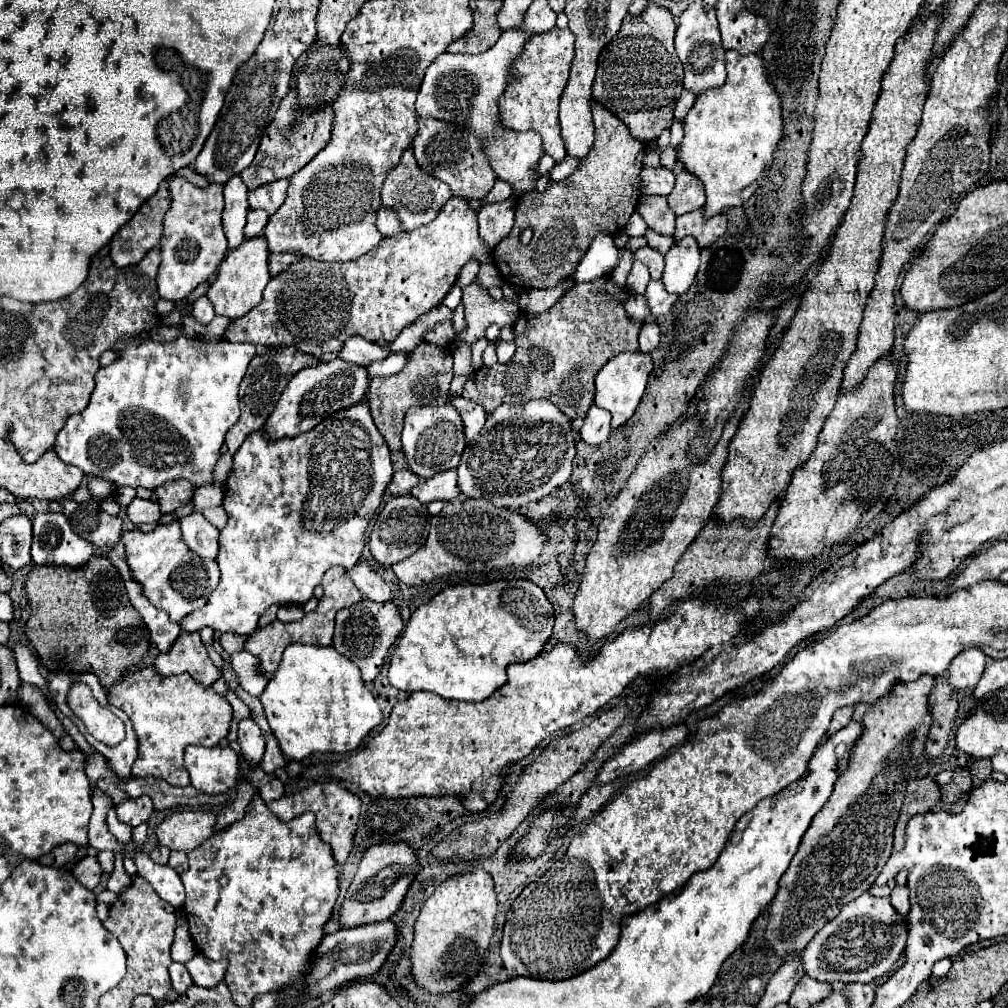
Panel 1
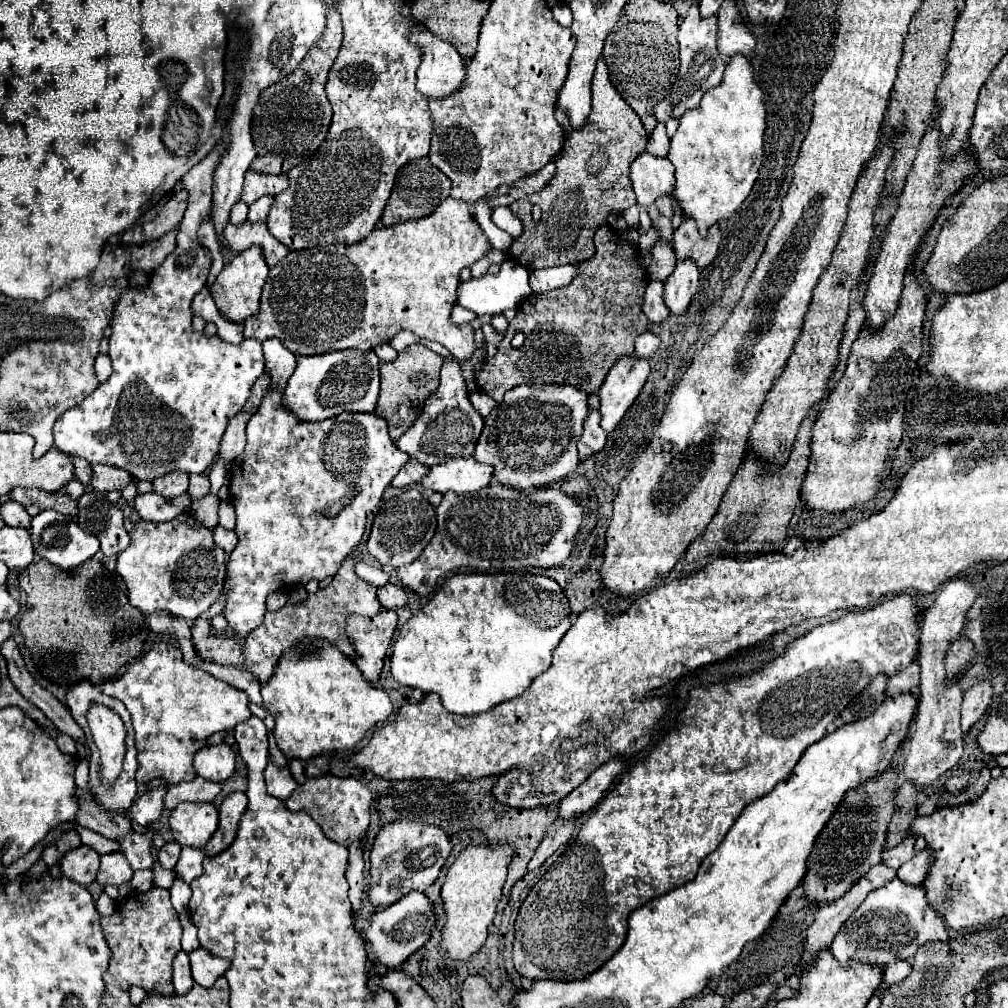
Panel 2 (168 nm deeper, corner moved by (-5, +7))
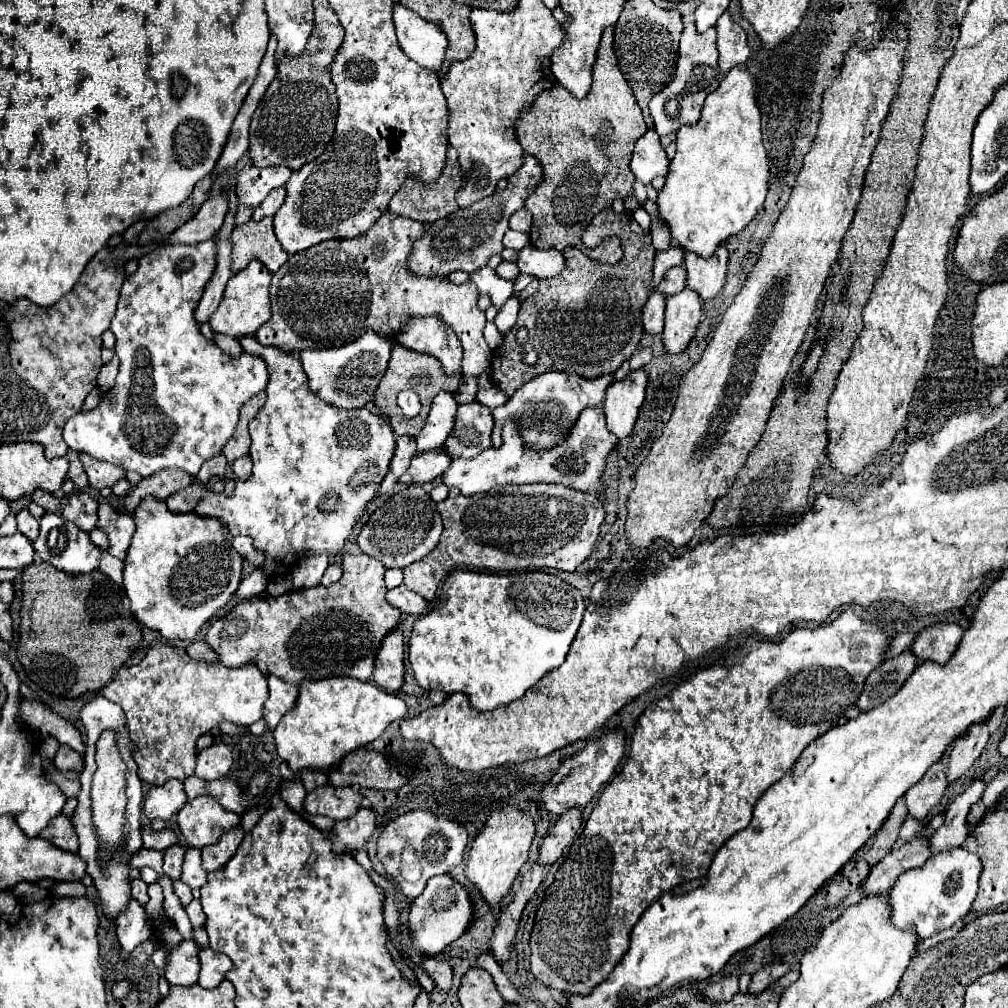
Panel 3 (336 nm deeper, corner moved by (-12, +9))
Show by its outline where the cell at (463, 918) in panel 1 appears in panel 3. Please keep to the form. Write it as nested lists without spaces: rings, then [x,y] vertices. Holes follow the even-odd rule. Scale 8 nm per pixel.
[[[507,806],[505,810],[495,810],[485,822],[483,832],[479,832],[479,836],[473,840],[465,876],[469,882],[475,884],[481,898],[491,908],[501,906],[501,900],[507,896],[513,880],[519,874],[519,868],[527,862],[527,852],[529,852],[533,836],[535,836],[533,818],[523,814],[519,808]]]

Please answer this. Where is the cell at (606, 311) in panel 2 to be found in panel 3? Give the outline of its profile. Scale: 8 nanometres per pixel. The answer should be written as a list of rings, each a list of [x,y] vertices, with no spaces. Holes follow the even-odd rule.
[[[613,210],[599,212],[589,228],[583,234],[585,244],[601,244],[605,238],[619,238],[623,258],[617,264],[601,264],[597,260],[591,260],[589,256],[583,256],[581,250],[565,250],[567,266],[555,276],[555,278],[541,278],[537,292],[525,300],[519,308],[519,318],[515,328],[511,328],[503,336],[503,344],[493,350],[491,360],[491,380],[495,388],[499,388],[503,394],[511,396],[521,384],[527,380],[545,374],[545,372],[567,372],[567,374],[579,374],[583,378],[599,378],[601,374],[613,374],[625,360],[629,360],[643,336],[643,324],[641,324],[641,308],[645,306],[649,294],[653,292],[653,256],[655,248],[651,246],[649,230],[643,230],[631,216],[631,212],[615,214]],[[519,326],[529,328],[529,340],[525,344],[517,344],[515,332]],[[529,350],[535,350],[539,354],[535,364],[525,364],[523,354]]]

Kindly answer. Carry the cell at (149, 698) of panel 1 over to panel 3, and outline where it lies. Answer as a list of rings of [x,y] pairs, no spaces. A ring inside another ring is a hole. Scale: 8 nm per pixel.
[[[157,642],[145,658],[137,666],[121,668],[101,690],[105,698],[117,702],[125,710],[125,718],[129,724],[129,732],[133,742],[137,742],[137,764],[139,764],[139,778],[149,782],[151,786],[161,786],[169,778],[177,778],[183,782],[195,770],[197,758],[197,738],[219,728],[221,722],[251,726],[253,722],[263,718],[263,708],[267,700],[267,680],[253,664],[245,664],[241,668],[227,668],[223,664],[205,664],[195,662],[187,656],[185,648],[169,646]]]

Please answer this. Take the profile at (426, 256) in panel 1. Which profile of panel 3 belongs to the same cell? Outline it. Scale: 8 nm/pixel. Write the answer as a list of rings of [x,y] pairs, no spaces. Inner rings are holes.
[[[385,212],[367,234],[351,240],[327,240],[291,254],[273,274],[271,318],[257,330],[257,342],[289,352],[335,348],[353,342],[369,328],[393,340],[409,320],[437,316],[461,340],[463,374],[487,372],[491,348],[483,338],[485,314],[477,308],[477,288],[453,284],[447,276],[417,276],[407,266],[413,244],[423,234],[425,224]]]

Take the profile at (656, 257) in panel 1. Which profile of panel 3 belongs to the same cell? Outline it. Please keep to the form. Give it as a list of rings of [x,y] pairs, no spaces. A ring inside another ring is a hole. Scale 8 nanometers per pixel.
[[[675,266],[675,268],[669,268],[663,276],[663,280],[659,282],[657,290],[665,296],[673,296],[677,292],[681,292],[685,288],[687,280],[685,280],[685,268],[683,266]]]

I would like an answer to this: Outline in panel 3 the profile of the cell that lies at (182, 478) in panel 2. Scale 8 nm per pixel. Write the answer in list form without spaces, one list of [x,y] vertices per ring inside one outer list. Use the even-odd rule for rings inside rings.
[[[159,470],[157,474],[143,478],[137,486],[129,490],[125,496],[125,508],[127,512],[133,512],[145,496],[155,496],[157,500],[167,500],[171,494],[187,488],[193,482],[189,474],[183,470]]]

